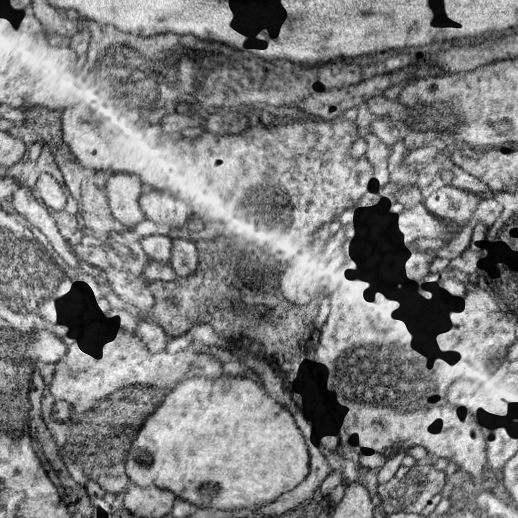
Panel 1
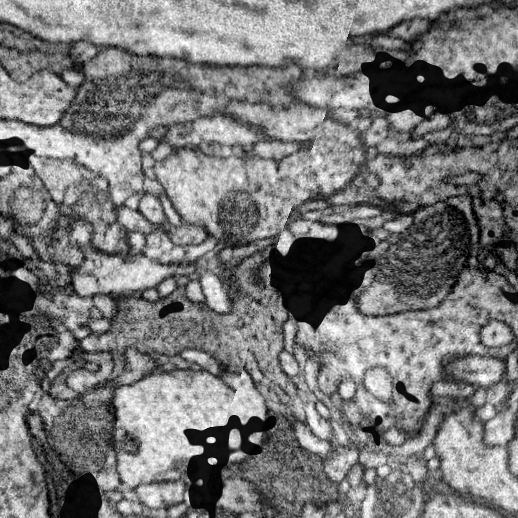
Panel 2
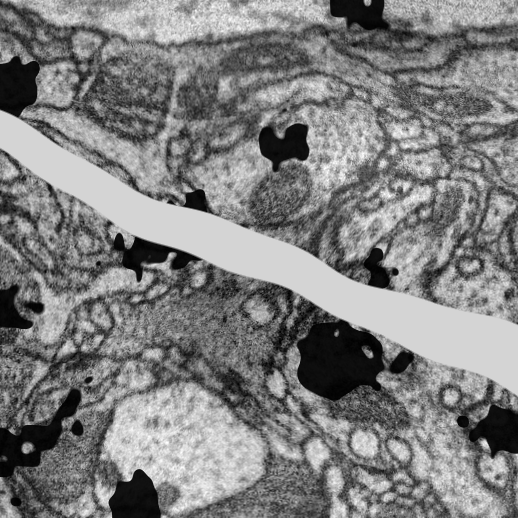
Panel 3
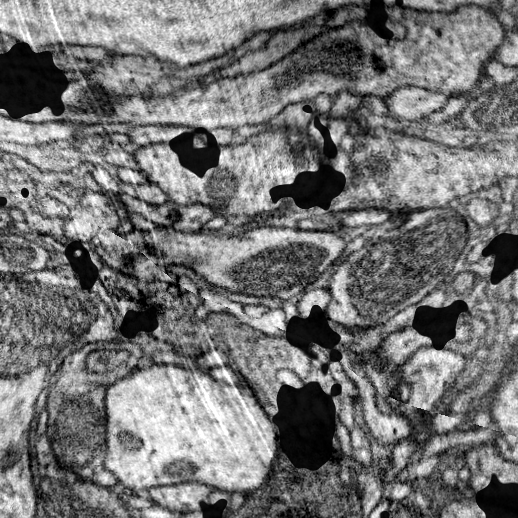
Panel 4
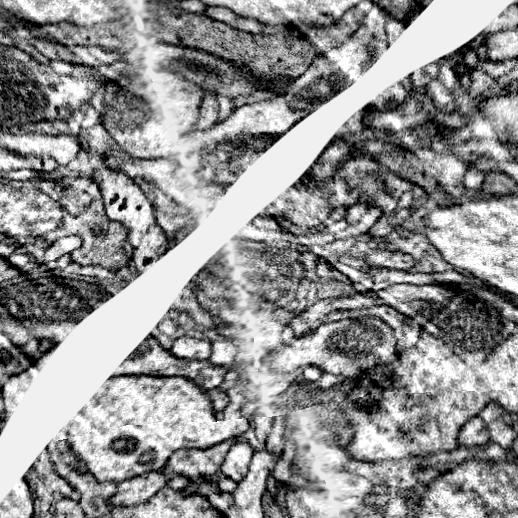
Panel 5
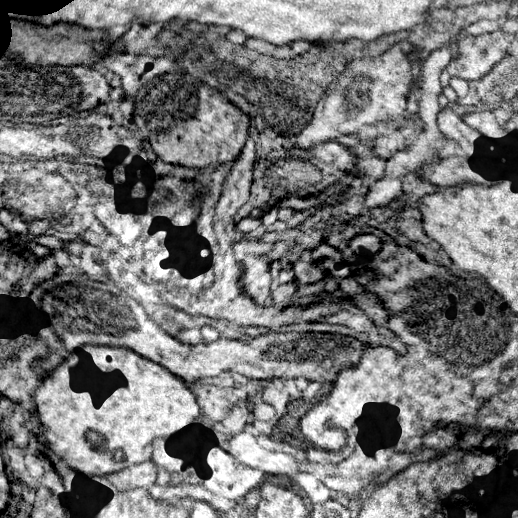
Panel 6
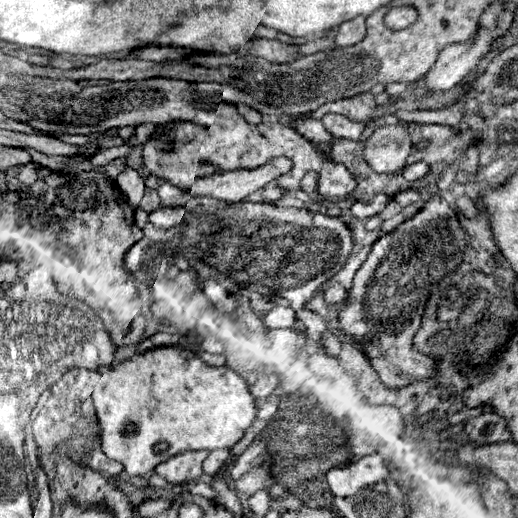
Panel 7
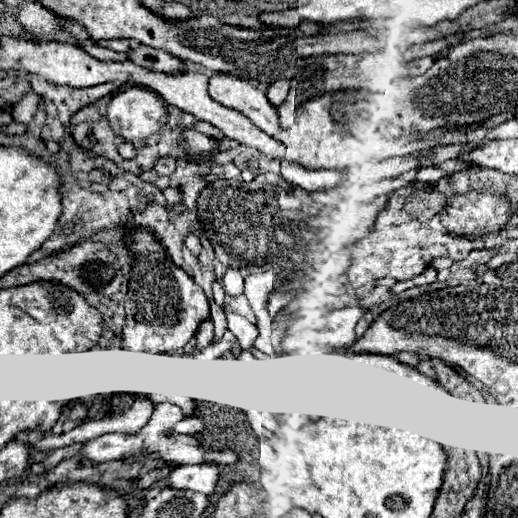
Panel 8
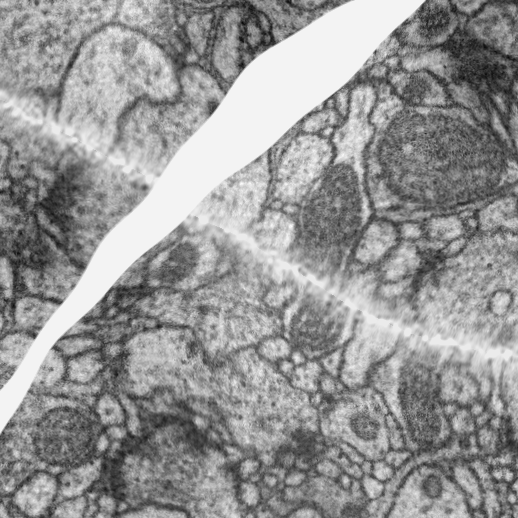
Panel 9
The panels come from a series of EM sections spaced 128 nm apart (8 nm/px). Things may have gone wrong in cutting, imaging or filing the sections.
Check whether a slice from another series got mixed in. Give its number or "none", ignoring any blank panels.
9

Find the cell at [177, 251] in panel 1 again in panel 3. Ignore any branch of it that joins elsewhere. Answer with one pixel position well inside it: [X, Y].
[160, 289]

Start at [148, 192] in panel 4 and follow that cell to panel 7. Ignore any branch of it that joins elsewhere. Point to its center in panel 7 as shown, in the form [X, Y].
[170, 196]

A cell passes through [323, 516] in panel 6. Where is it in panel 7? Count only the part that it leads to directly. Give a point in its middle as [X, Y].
[384, 507]

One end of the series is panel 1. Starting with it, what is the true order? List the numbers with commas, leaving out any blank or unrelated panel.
1, 3, 2, 4, 7, 8, 5, 6

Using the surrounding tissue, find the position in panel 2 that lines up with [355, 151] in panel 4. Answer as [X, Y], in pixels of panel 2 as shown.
[371, 157]

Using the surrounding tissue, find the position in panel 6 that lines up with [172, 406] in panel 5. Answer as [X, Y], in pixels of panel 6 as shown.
[168, 396]

